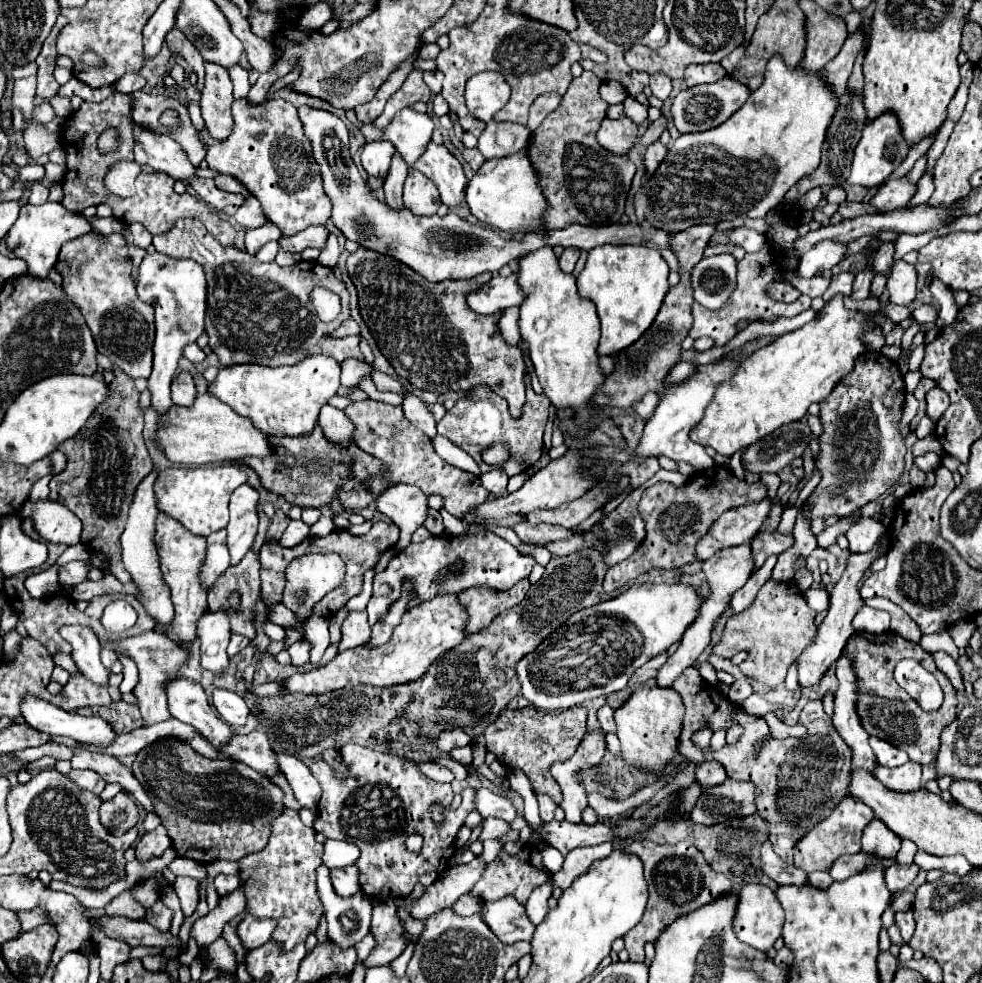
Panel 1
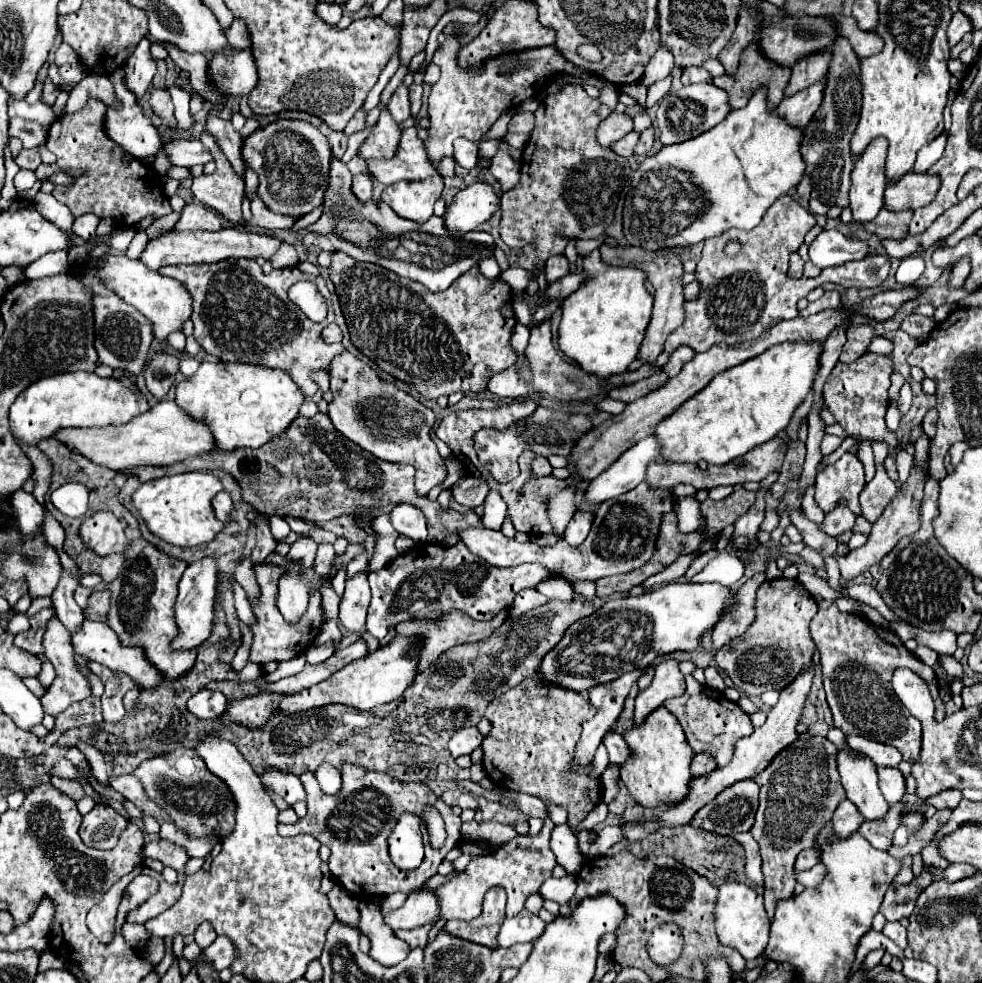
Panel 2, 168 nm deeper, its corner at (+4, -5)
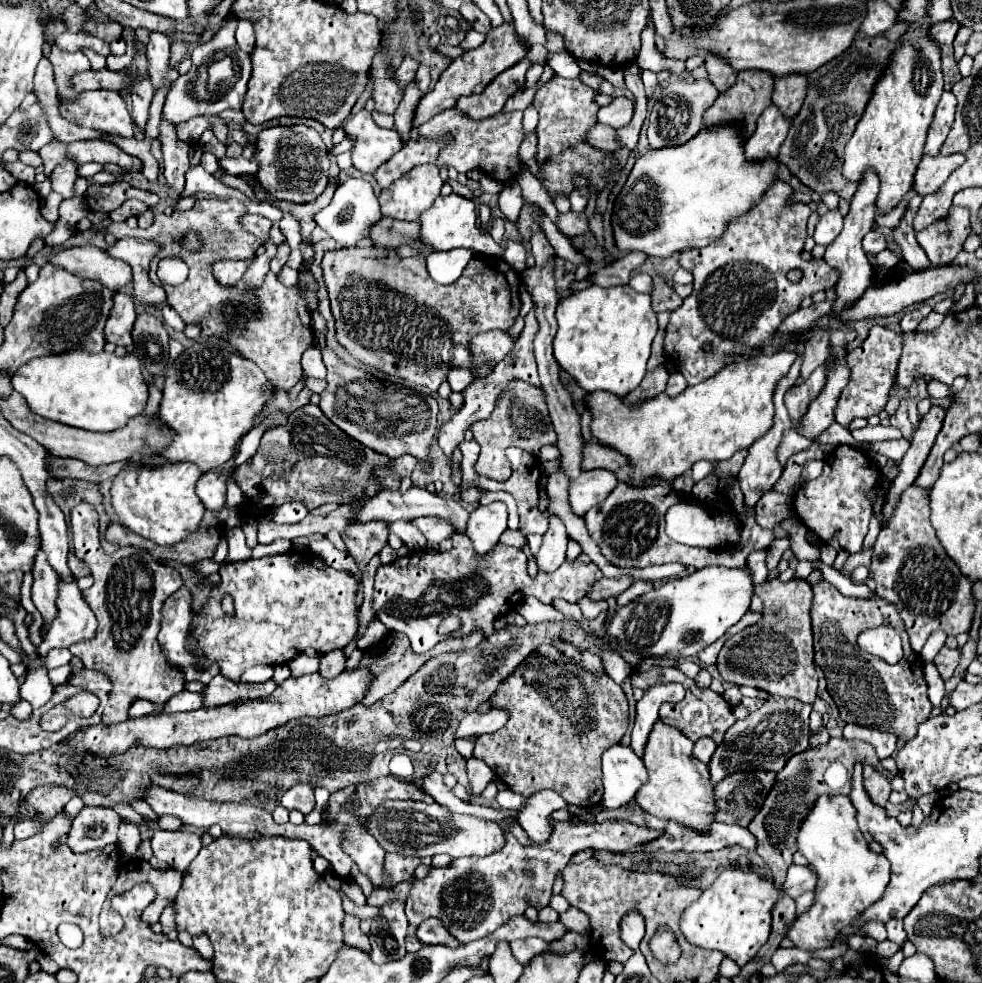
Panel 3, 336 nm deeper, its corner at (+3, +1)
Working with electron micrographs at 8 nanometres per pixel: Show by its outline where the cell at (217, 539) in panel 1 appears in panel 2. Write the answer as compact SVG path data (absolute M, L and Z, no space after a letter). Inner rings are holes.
M203 558L187 566L179 582L179 594L175 602L175 620L177 620L179 634L171 642L171 650L193 650L211 636L211 628L215 624L215 616L213 616L215 584L217 584L217 560L215 558Z

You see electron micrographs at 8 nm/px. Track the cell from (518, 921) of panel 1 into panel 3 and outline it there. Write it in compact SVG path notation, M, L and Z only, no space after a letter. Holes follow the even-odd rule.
M428 918L420 924L418 928L418 940L424 944L444 944L450 948L460 948L462 944L458 944L458 940L454 940L454 936L450 936L450 932L446 932L446 928L442 928L440 920Z

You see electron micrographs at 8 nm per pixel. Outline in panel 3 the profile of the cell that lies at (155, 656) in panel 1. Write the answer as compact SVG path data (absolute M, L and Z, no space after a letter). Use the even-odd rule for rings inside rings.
M60 582L60 594L58 594L58 618L54 620L52 628L48 630L46 638L38 647L38 653L45 656L48 650L56 644L72 644L81 640L92 640L94 630L98 628L94 612L84 602L80 588L74 584L62 584Z

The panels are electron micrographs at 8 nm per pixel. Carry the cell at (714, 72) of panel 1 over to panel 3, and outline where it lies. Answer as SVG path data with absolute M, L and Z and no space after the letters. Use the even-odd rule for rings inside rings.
M648 18L648 26L642 32L642 50L640 50L640 56L638 56L636 64L642 70L654 70L654 72L670 70L672 74L676 75L680 75L686 70L684 61L660 58L660 54L656 50L656 44L654 44L654 24L652 24L652 18Z

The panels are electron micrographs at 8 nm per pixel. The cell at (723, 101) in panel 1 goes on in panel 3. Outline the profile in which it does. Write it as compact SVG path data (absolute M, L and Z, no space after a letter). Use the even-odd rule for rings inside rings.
M694 80L694 82L672 82L662 90L662 98L652 106L648 116L648 142L652 148L664 146L680 146L694 138L702 130L702 116L710 104L718 98L718 90L710 80Z

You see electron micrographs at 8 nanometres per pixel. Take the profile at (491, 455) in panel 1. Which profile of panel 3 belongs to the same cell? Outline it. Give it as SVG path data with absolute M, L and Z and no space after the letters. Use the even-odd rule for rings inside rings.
M520 380L512 382L508 388L510 390L506 390L498 398L492 416L472 424L474 440L480 444L480 458L476 462L476 472L498 482L506 482L512 474L512 466L506 458L506 448L518 446L518 448L530 450L532 454L538 454L542 446L556 444L556 432L554 432L554 426L550 424L546 394L540 388ZM526 422L530 422L530 426Z

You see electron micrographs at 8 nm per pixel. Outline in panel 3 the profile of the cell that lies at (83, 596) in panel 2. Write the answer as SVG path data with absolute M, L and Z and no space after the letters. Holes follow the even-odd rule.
M92 504L72 508L70 528L74 536L74 552L90 570L94 584L82 592L90 610L98 618L96 638L70 646L70 652L90 670L104 672L112 682L112 692L102 714L104 724L118 724L128 718L128 708L134 700L146 698L154 704L164 704L170 696L184 690L186 680L178 668L166 664L166 656L158 644L158 628L162 626L162 604L182 586L180 572L172 566L158 564L150 552L134 546L124 546L116 554L104 554L100 544L100 516Z

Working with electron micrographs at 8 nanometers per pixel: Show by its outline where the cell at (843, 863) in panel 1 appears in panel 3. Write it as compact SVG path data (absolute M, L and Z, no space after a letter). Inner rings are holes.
M791 864L781 888L774 886L772 880L760 878L756 872L744 872L744 870L728 868L714 880L714 884L710 888L706 888L702 892L702 896L692 906L688 906L684 910L682 920L680 920L680 930L682 930L682 934L686 936L688 942L692 942L696 946L702 946L702 948L708 948L708 950L720 950L726 956L730 956L732 960L736 960L738 966L744 966L758 954L760 946L768 940L768 934L770 934L770 910L772 910L776 898L789 895L794 899L805 892L814 890L814 888L816 888L816 874L812 872L810 866Z

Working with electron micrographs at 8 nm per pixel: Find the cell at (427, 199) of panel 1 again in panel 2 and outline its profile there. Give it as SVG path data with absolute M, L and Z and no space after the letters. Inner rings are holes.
M439 174L419 180L419 182L397 182L389 186L381 202L391 206L391 210L407 220L413 222L427 222L433 216L433 204L441 196L443 190L443 178Z

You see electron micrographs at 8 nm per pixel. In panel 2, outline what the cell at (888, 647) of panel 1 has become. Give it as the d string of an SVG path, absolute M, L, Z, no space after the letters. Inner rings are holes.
M836 605L829 606L827 610L819 610L811 622L811 636L817 644L819 650L819 664L823 668L823 684L825 684L825 692L827 692L827 702L831 706L833 712L833 720L835 726L839 730L843 730L843 734L857 734L869 740L877 740L877 742L885 742L895 746L901 754L903 760L907 762L915 762L917 754L921 752L921 722L909 714L907 708L903 708L901 700L895 696L893 688L891 688L891 676L897 668L909 668L911 672L915 672L917 676L921 676L933 696L935 708L937 708L937 720L945 718L945 704L939 698L939 684L935 678L935 672L923 664L915 654L911 654L905 644L897 638L897 634L889 632L883 626L877 626L861 616L853 616L853 614L841 614Z

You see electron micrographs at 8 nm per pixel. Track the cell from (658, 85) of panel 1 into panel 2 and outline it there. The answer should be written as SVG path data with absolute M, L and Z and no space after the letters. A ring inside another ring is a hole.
M659 46L659 50L653 54L653 58L649 60L649 64L645 66L645 74L643 74L643 84L651 86L657 80L663 80L671 74L673 70L673 54L667 46Z

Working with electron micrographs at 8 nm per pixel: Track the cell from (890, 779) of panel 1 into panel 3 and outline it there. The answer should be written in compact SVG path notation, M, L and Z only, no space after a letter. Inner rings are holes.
M864 764L864 788L868 790L874 804L886 806L888 796L892 792L892 784L886 776L882 776L882 772L878 772L876 768L870 768L870 764Z

